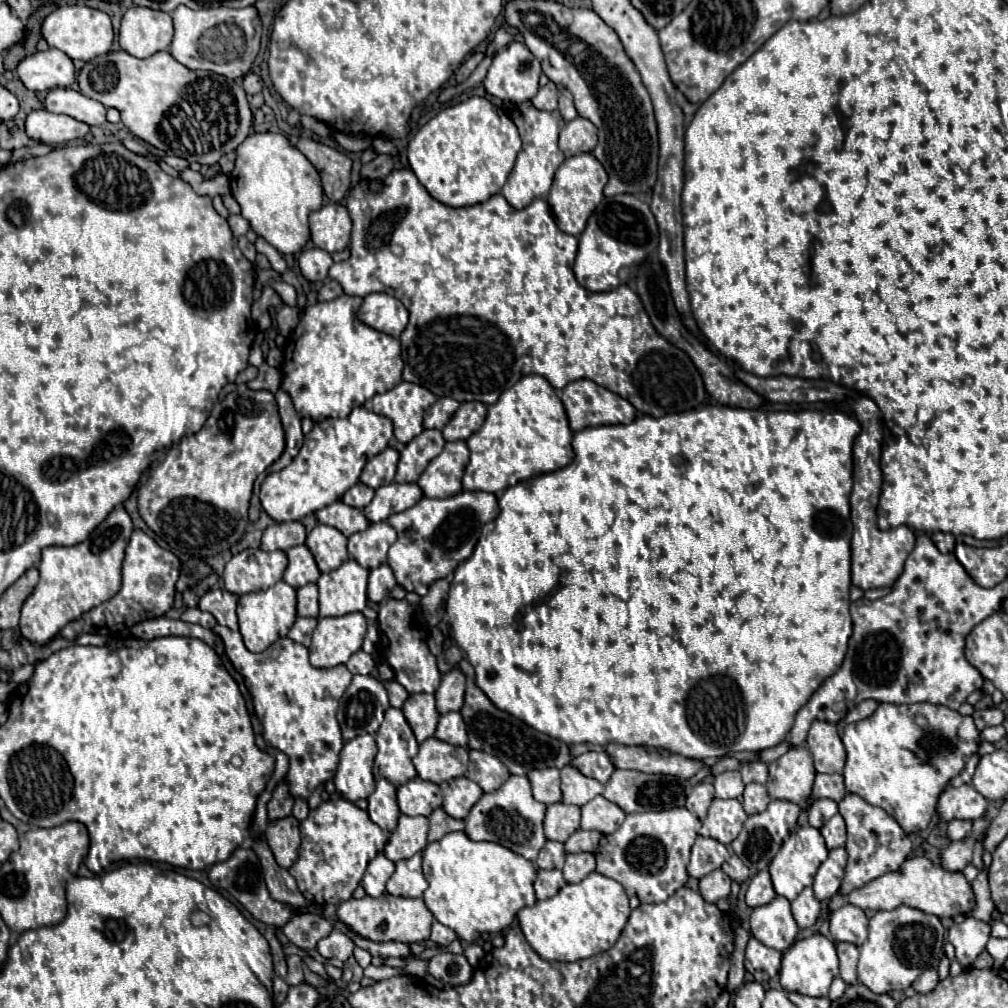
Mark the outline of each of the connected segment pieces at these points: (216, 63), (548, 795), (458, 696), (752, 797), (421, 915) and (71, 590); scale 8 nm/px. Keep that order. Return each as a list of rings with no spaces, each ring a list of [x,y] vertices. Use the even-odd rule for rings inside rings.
[[[179,5],[173,13],[175,35],[169,47],[169,53],[189,69],[207,69],[217,75],[237,79],[249,73],[251,63],[260,50],[262,34],[261,19],[255,7],[243,9],[199,9],[193,11],[185,5]]]
[[[547,767],[547,769],[533,769],[529,775],[531,787],[533,787],[533,797],[539,803],[551,805],[561,801],[561,781],[559,781],[559,769]]]
[[[459,669],[447,671],[441,679],[439,689],[435,691],[437,711],[439,713],[459,711],[463,707],[463,695],[465,695],[465,675]]]
[[[749,783],[745,785],[745,793],[743,793],[743,809],[747,815],[755,815],[767,809],[771,797],[765,789],[765,785],[759,783]]]
[[[383,893],[379,899],[365,895],[363,899],[347,899],[337,907],[337,921],[349,927],[351,933],[369,939],[369,941],[401,941],[401,943],[419,943],[429,939],[433,915],[425,907],[423,899],[393,897]]]
[[[119,505],[83,543],[73,547],[47,547],[39,563],[39,585],[21,609],[21,621],[17,627],[21,637],[33,645],[45,647],[67,623],[117,595],[121,589],[121,563],[131,531],[131,517],[123,505]]]

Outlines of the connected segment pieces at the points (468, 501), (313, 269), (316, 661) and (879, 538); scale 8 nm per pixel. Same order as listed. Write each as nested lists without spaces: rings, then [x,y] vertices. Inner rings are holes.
[[[463,491],[445,499],[423,497],[415,507],[391,515],[387,523],[395,527],[399,537],[389,549],[387,563],[397,583],[423,597],[433,581],[453,575],[455,567],[473,553],[481,537],[481,527],[493,521],[495,515],[499,515],[497,497],[485,491]]]
[[[317,247],[305,249],[299,255],[299,269],[307,281],[323,281],[331,265],[333,265],[331,253]]]
[[[347,613],[341,617],[319,619],[309,647],[313,667],[335,667],[361,649],[367,629],[363,613]]]
[[[855,395],[845,399],[849,409],[861,423],[861,433],[853,445],[853,491],[851,491],[851,521],[853,521],[853,539],[851,539],[851,579],[853,585],[865,589],[873,587],[891,587],[895,579],[903,573],[903,563],[915,547],[915,535],[909,527],[897,527],[891,531],[881,531],[877,527],[877,501],[883,485],[883,475],[879,467],[881,459],[881,439],[883,439],[883,419],[877,403],[865,395]]]

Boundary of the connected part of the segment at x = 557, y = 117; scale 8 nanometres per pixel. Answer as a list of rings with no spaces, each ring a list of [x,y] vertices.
[[[531,101],[515,105],[515,109],[511,111],[511,119],[519,129],[519,135],[523,139],[523,147],[521,147],[521,151],[517,155],[515,169],[511,171],[511,175],[509,175],[509,179],[507,179],[505,187],[503,187],[503,197],[515,209],[523,209],[533,199],[545,197],[549,193],[549,189],[551,189],[553,175],[555,175],[557,167],[563,163],[563,159],[565,159],[565,155],[557,147],[557,137],[559,137],[559,131],[565,127],[565,121],[563,121],[559,111],[535,111]]]

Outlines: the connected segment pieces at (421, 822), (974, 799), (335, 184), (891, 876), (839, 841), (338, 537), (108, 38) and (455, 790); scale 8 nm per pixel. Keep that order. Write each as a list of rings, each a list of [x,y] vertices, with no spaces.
[[[401,815],[397,829],[391,833],[385,851],[385,857],[391,861],[409,859],[411,855],[423,851],[427,845],[427,831],[429,821],[427,817],[409,817]]]
[[[965,783],[957,789],[945,789],[939,797],[939,807],[937,813],[941,821],[951,821],[951,819],[977,819],[985,813],[989,801],[975,791],[973,785]]]
[[[301,137],[297,149],[313,163],[321,175],[323,191],[329,201],[339,203],[351,189],[351,159],[337,149],[327,147],[325,143]]]
[[[911,857],[907,859],[897,871],[891,871],[887,875],[881,875],[867,883],[861,889],[855,889],[849,895],[835,895],[829,903],[831,909],[839,909],[841,905],[851,903],[861,909],[895,909],[899,905],[909,905],[915,909],[921,909],[925,913],[933,913],[937,917],[955,917],[955,915],[967,915],[975,907],[975,893],[965,879],[963,871],[947,871],[941,863],[935,863],[925,857]]]
[[[837,813],[835,817],[831,817],[823,827],[821,827],[821,833],[827,841],[827,849],[837,849],[837,847],[845,847],[845,821],[843,817]]]
[[[319,523],[311,533],[307,533],[305,545],[313,553],[321,573],[329,573],[349,559],[347,537],[329,525]]]
[[[61,5],[61,7],[57,7],[51,15],[45,17],[41,33],[47,39],[49,47],[61,49],[71,59],[81,59],[81,61],[89,61],[93,57],[105,55],[113,43],[113,27],[111,27],[109,15],[103,11],[97,11],[97,9],[91,9],[87,5]]]
[[[467,777],[449,779],[447,783],[441,785],[441,789],[443,789],[443,809],[453,819],[465,819],[469,809],[483,795],[483,789],[475,781],[467,779]]]

